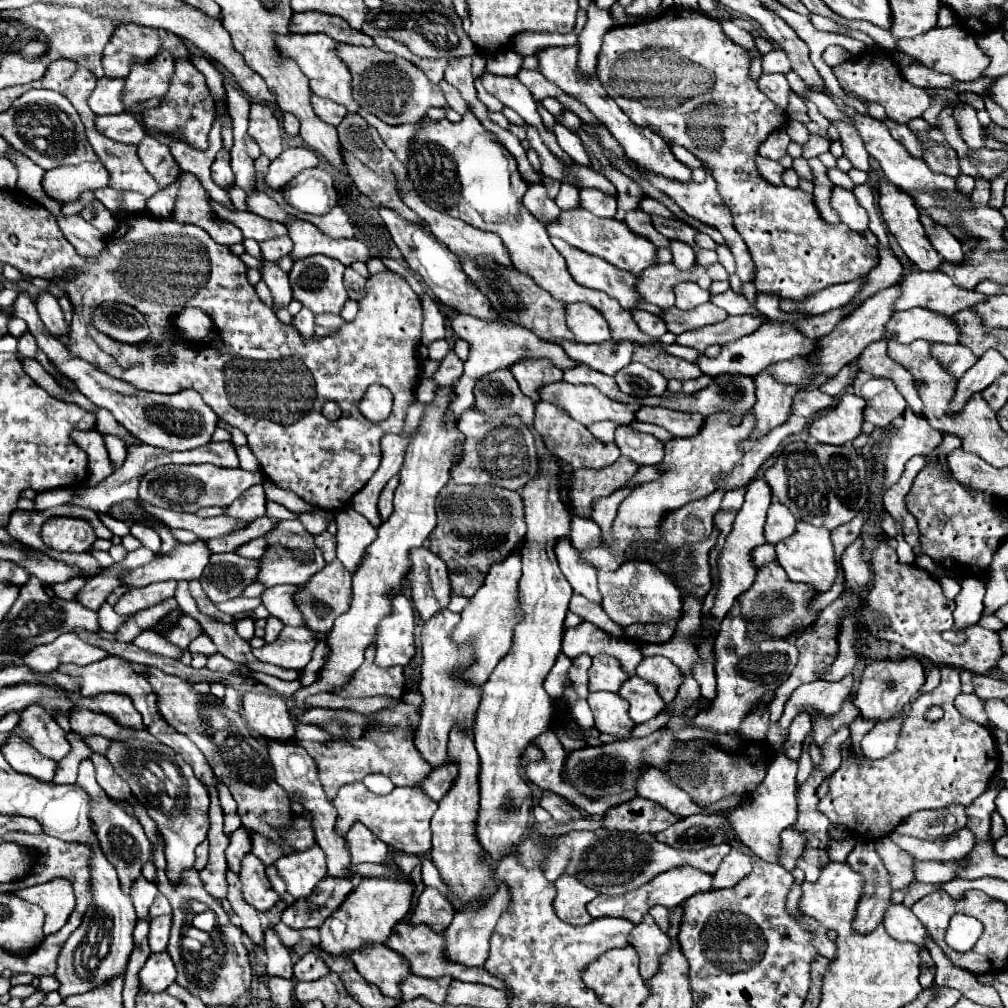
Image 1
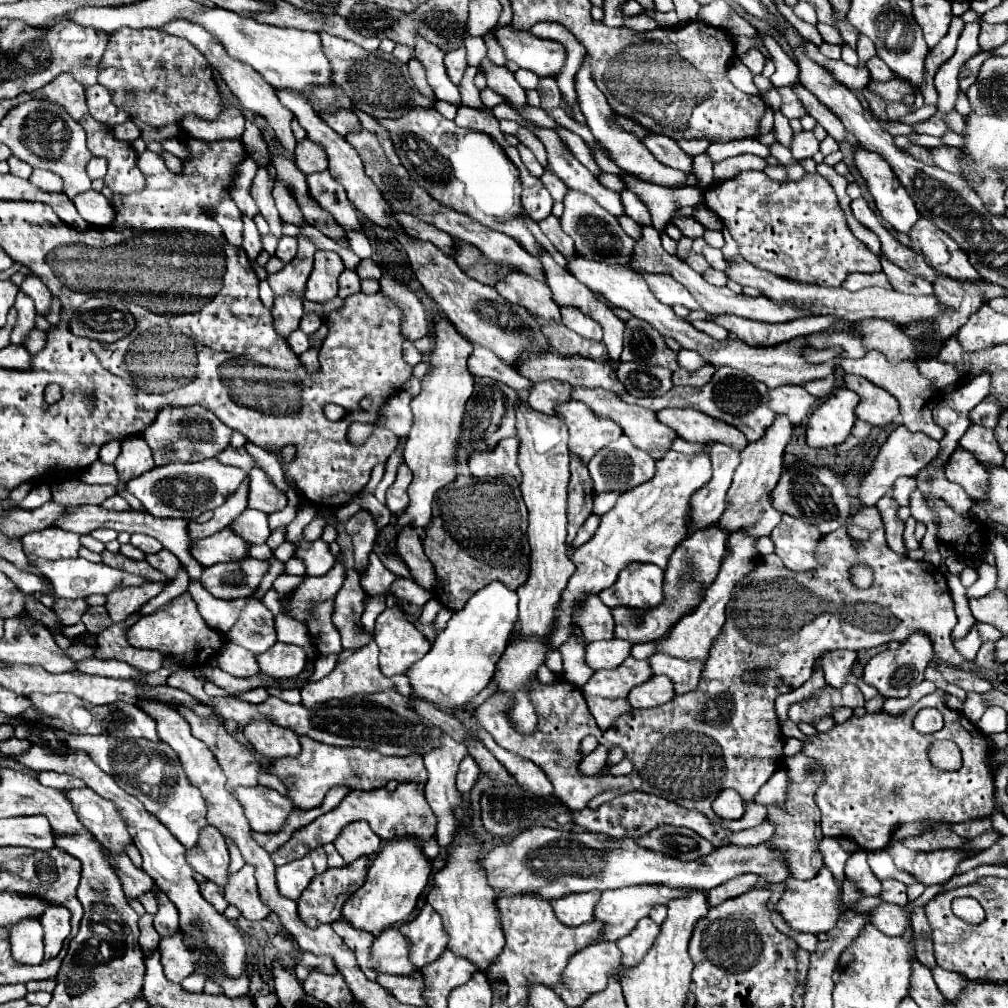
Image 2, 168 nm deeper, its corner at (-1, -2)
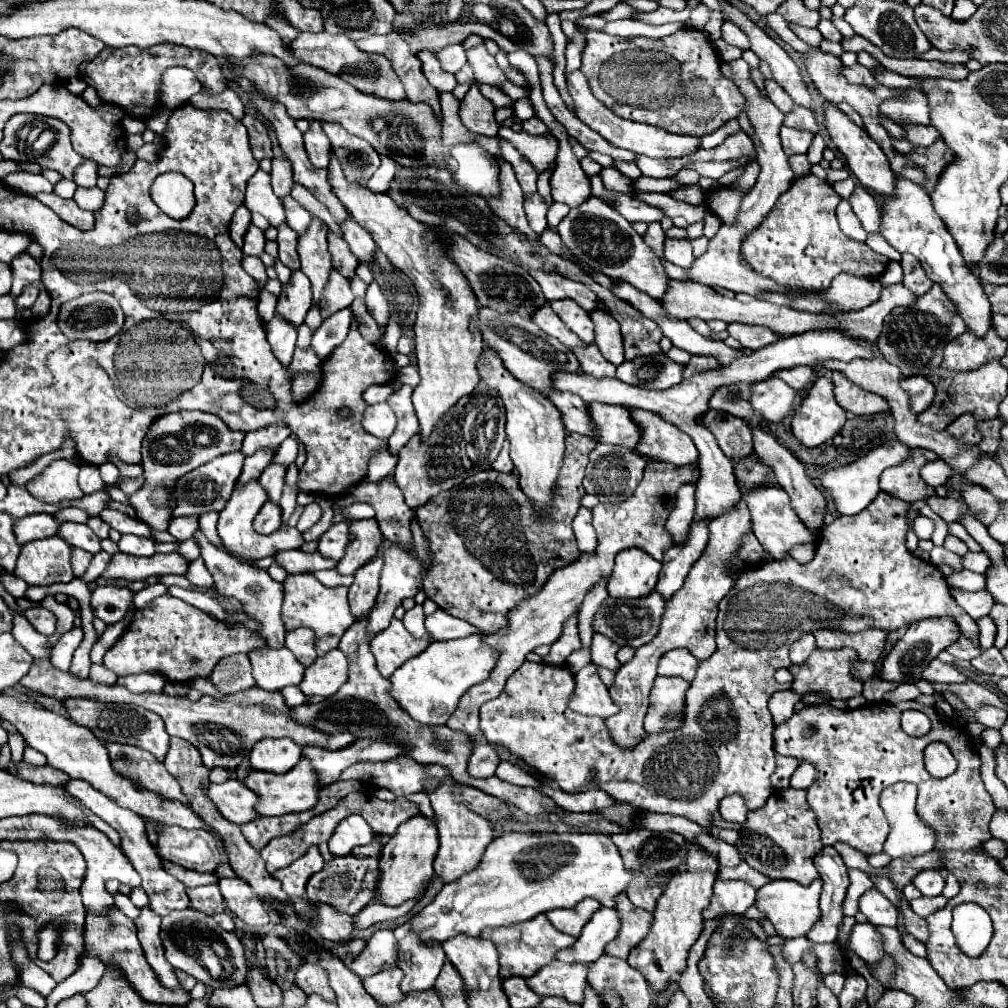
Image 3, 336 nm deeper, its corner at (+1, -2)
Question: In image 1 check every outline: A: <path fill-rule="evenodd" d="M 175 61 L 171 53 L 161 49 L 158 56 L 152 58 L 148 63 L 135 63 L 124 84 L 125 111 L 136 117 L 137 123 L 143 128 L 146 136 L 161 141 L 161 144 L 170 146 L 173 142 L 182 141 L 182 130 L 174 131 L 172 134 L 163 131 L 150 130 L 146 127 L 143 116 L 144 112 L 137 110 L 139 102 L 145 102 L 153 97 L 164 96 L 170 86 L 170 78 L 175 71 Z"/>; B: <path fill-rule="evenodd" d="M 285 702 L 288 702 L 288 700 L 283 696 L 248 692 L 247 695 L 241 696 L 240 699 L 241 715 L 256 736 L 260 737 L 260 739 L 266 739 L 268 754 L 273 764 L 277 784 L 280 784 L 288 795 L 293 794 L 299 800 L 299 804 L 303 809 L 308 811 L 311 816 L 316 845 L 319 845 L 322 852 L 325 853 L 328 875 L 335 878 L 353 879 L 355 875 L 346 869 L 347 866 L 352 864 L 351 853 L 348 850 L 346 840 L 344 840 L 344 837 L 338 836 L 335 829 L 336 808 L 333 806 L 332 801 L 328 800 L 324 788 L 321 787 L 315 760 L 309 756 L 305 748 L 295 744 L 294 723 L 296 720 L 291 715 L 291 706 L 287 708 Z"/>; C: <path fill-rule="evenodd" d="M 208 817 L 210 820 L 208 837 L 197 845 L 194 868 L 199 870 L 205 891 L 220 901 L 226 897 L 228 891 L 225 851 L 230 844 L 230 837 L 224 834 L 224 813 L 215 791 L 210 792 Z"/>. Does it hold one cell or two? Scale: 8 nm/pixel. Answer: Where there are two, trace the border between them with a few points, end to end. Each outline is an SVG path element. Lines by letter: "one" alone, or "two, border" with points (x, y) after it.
A: one
B: two, border (266, 740), (280, 741), (293, 740)
C: two, border (206, 839), (208, 842), (207, 861), (199, 871)

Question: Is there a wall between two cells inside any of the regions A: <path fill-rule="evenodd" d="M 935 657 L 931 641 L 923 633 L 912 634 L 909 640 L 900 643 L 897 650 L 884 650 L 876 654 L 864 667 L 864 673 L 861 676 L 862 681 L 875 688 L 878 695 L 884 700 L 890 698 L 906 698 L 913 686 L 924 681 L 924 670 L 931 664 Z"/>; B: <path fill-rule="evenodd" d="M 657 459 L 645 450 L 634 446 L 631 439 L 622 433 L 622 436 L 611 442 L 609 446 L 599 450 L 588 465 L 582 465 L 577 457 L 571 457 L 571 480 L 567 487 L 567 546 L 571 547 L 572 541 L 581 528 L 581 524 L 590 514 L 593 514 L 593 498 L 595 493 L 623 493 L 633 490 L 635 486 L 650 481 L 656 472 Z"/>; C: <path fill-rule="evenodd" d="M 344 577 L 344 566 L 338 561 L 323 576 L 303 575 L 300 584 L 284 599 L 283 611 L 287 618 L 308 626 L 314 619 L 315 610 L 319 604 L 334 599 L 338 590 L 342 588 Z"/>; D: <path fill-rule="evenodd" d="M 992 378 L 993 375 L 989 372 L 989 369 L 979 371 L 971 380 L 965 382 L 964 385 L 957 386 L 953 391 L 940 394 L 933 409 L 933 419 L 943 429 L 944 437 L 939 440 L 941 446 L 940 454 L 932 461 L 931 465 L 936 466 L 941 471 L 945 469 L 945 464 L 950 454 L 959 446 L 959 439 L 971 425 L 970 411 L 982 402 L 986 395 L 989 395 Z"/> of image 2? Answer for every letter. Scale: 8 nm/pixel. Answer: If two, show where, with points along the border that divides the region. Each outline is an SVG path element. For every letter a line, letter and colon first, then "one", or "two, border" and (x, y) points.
A: one
B: two, border (587, 465), (589, 478), (595, 492)
C: one
D: one

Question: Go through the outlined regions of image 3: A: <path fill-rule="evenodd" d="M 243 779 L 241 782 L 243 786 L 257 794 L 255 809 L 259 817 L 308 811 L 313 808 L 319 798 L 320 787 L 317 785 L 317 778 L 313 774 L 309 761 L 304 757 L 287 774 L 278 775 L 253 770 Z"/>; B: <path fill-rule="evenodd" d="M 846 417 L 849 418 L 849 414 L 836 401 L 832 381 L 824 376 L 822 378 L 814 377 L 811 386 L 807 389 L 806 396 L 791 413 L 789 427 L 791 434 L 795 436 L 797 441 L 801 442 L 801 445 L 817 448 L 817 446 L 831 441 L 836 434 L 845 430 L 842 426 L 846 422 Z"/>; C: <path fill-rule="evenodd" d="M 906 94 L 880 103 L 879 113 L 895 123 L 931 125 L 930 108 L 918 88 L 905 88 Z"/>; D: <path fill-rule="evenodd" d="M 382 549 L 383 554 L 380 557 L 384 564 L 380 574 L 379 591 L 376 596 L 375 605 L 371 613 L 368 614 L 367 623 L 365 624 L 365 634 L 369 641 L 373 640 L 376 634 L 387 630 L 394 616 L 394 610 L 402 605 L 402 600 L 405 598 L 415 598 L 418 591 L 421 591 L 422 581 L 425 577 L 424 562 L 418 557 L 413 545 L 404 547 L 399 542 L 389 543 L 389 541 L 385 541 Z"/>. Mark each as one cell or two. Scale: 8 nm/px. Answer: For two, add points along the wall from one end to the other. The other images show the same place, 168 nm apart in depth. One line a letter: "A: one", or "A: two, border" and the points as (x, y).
A: one
B: one
C: one
D: one

